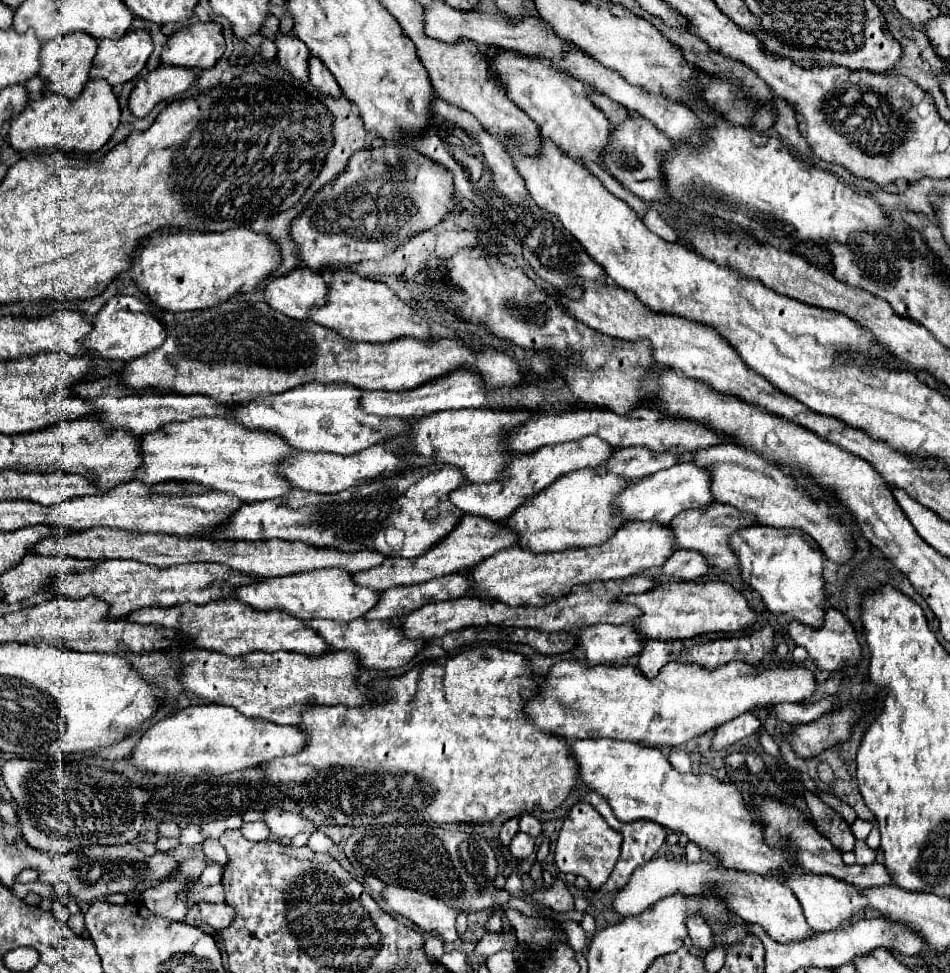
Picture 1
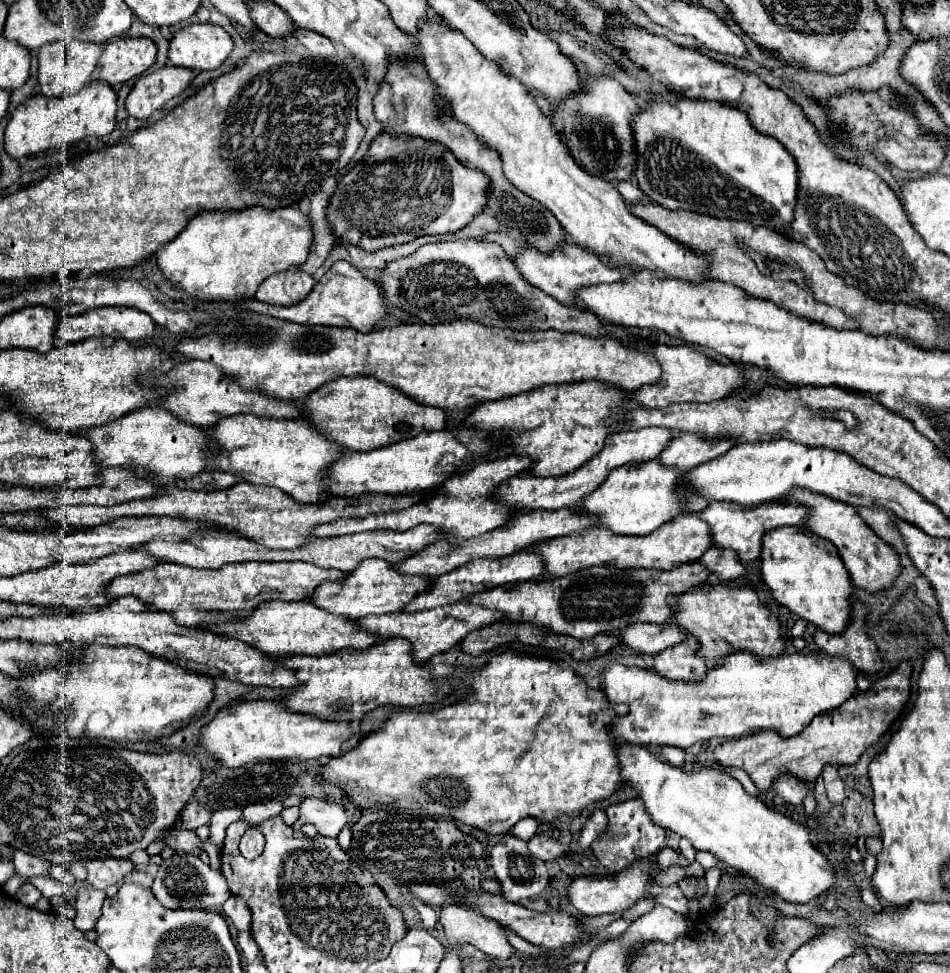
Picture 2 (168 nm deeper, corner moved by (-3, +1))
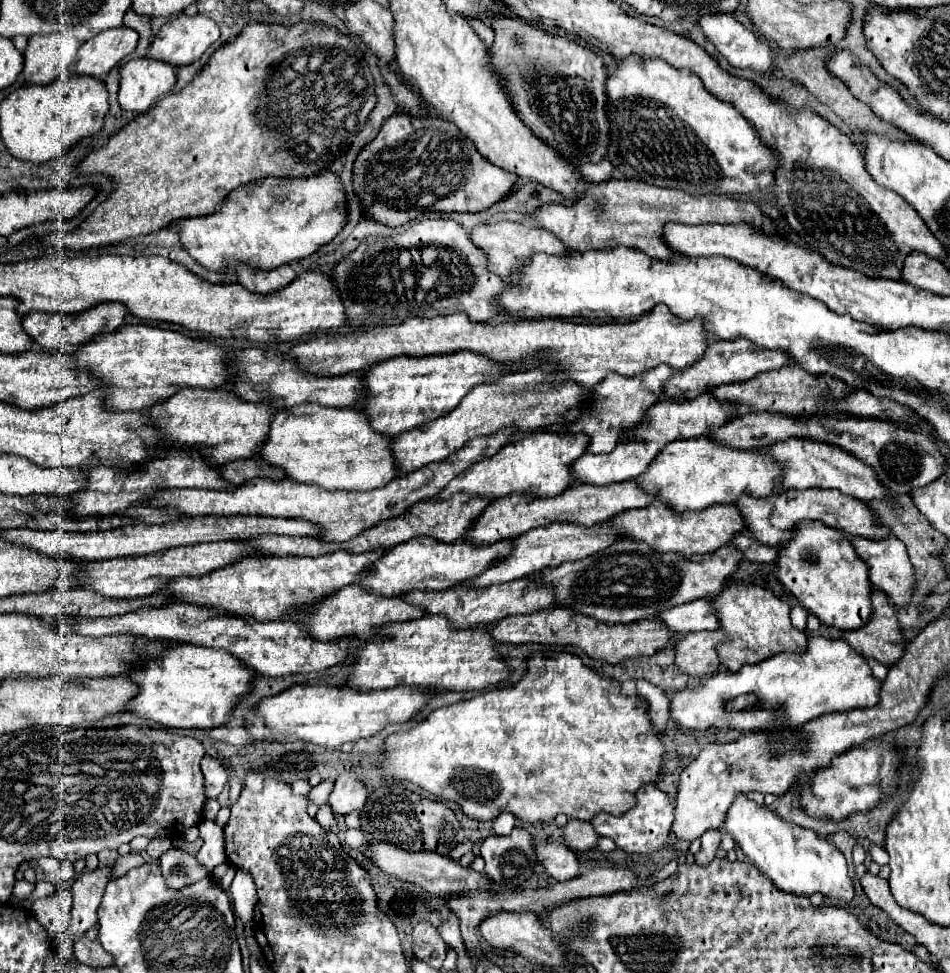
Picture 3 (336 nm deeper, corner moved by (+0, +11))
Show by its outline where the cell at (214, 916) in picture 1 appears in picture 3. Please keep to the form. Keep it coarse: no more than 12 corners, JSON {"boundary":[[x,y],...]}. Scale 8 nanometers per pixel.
{"boundary":[[237,870],[229,888],[235,914],[249,924],[257,904],[253,878]]}

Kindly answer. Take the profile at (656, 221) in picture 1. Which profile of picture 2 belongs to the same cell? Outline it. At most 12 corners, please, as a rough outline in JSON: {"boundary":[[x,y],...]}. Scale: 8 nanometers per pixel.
{"boundary":[[620,180],[618,192],[626,204],[642,200],[636,180]]}

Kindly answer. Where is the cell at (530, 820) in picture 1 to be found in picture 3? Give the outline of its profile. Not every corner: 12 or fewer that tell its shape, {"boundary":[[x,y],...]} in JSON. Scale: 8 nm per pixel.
{"boundary":[[499,814],[493,834],[509,834],[515,828],[513,814]]}

